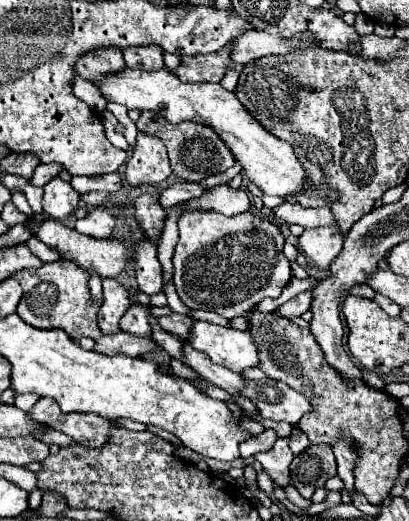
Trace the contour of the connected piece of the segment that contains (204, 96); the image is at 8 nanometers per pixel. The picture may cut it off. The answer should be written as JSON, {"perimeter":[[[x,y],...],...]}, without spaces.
{"perimeter":[[[127,69],[119,75],[107,75],[97,79],[95,85],[101,89],[105,99],[125,105],[127,109],[149,109],[165,117],[169,123],[193,121],[211,127],[229,147],[235,161],[243,167],[243,173],[255,183],[265,195],[291,195],[305,187],[305,173],[289,143],[275,139],[269,131],[259,127],[255,119],[245,111],[239,99],[223,89],[219,83],[183,83],[167,69],[161,71],[135,71]]]}

